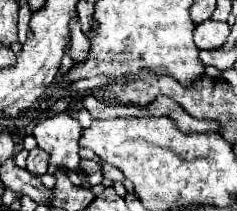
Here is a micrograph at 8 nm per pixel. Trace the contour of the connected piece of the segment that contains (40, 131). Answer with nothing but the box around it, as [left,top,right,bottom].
[33,112,83,172]

